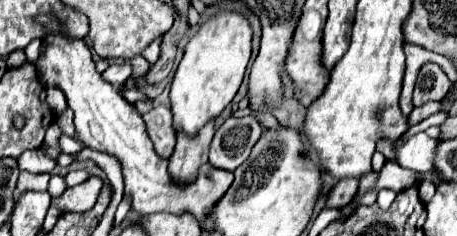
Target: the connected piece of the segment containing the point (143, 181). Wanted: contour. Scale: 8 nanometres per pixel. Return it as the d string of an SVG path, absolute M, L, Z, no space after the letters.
M41 16L41 24L49 28L49 34L43 38L47 42L47 50L37 60L39 80L45 86L61 88L67 96L67 104L75 112L75 140L93 150L111 154L121 162L125 196L131 198L131 210L139 212L139 216L147 216L153 212L193 212L199 220L203 220L205 212L231 186L233 172L203 164L193 184L185 188L177 186L167 174L167 160L155 154L139 110L135 108L135 104L127 102L113 84L101 78L101 74L95 70L89 46L83 40L69 40L67 36L63 36L53 16Z

